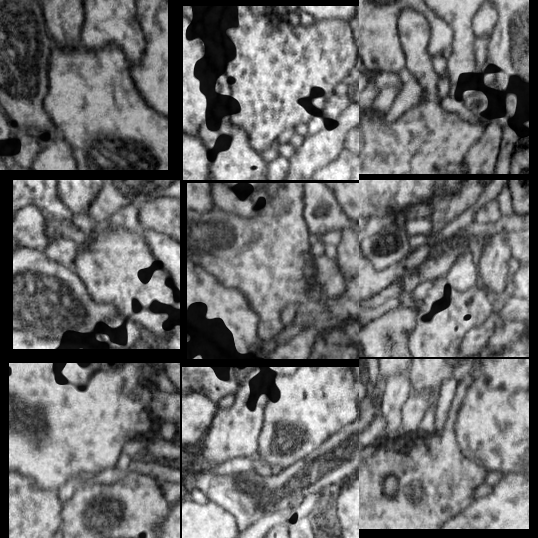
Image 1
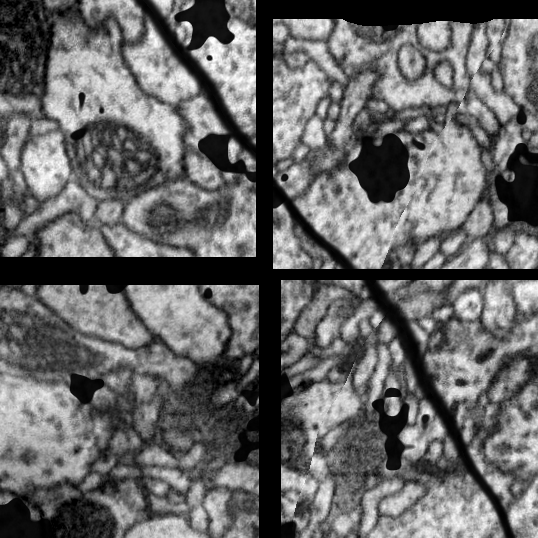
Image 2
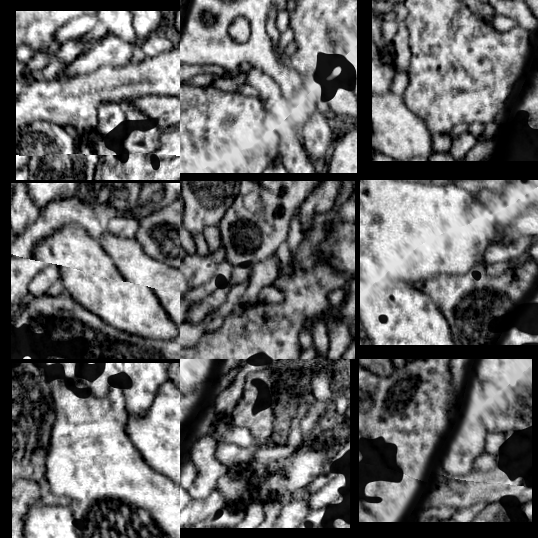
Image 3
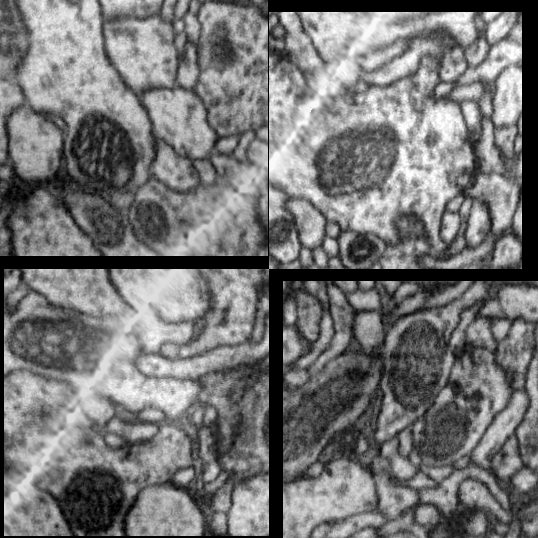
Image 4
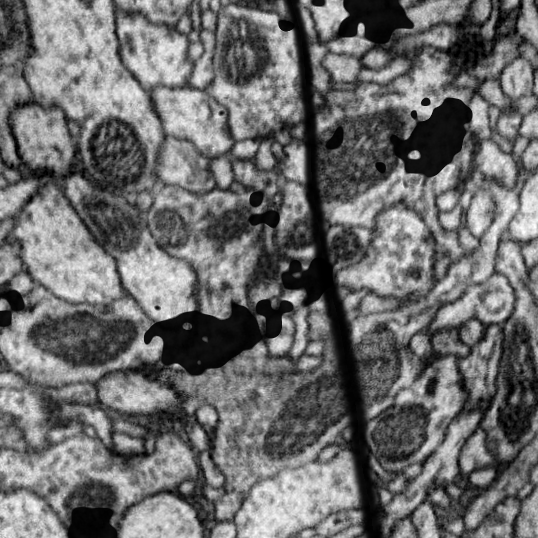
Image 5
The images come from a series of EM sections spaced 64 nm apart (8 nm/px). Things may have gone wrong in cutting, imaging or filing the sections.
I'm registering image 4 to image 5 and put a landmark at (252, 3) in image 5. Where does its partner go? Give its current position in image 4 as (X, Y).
(229, 0)

